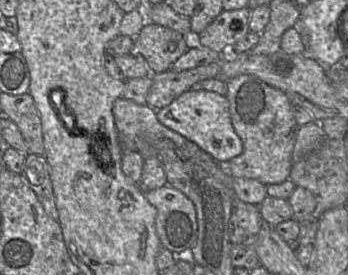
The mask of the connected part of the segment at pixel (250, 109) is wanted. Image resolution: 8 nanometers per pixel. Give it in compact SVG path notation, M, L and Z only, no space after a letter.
M239 75L226 84L232 125L243 143L243 152L225 165L226 170L233 177L255 179L264 185L284 182L290 177L292 152L300 127L289 98L254 75Z

